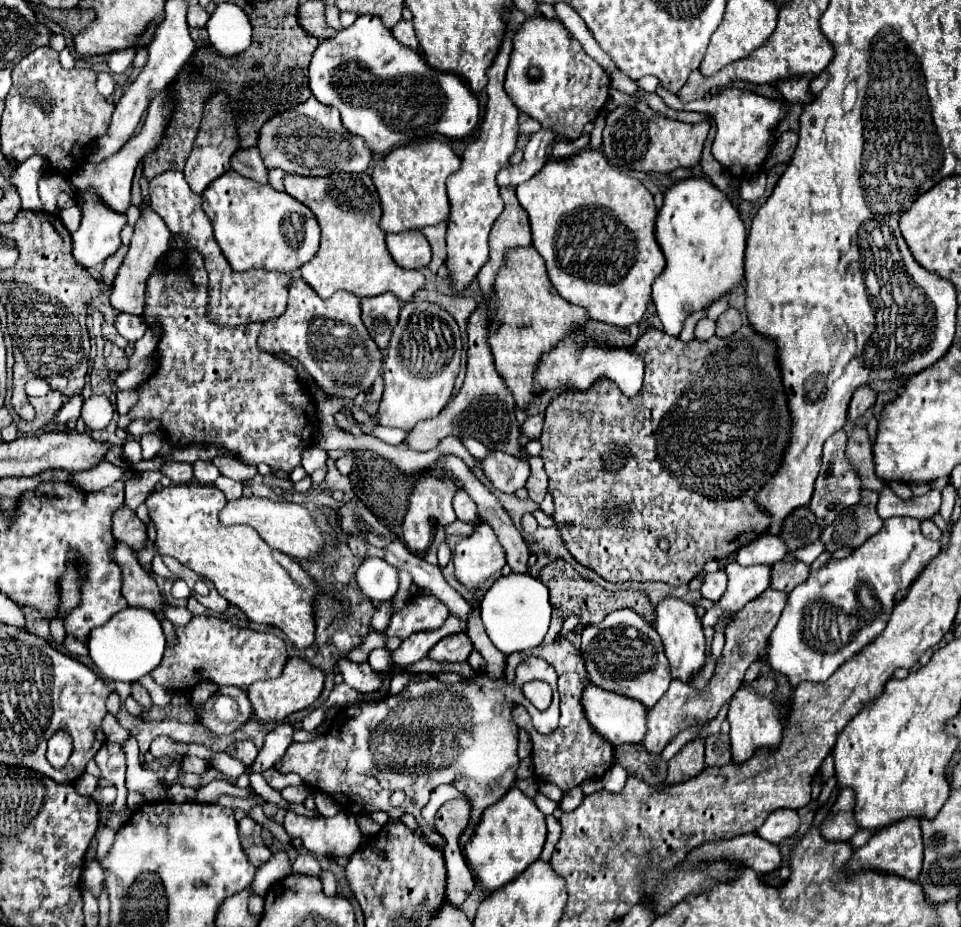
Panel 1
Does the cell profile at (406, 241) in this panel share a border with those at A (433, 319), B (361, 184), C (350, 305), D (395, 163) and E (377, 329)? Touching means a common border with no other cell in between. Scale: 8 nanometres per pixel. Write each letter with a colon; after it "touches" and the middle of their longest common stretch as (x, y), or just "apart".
A: apart
B: touches (393, 258)
C: apart
D: touches (402, 231)
E: apart

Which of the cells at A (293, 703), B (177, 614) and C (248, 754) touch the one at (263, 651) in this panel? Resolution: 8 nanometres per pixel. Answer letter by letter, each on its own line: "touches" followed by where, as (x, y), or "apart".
A: touches (271, 678)
B: touches (185, 624)
C: apart

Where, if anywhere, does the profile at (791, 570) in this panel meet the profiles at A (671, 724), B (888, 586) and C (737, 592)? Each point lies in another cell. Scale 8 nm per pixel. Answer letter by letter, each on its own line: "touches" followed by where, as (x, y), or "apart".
A: touches (778, 590)
B: touches (799, 583)
C: touches (770, 576)

